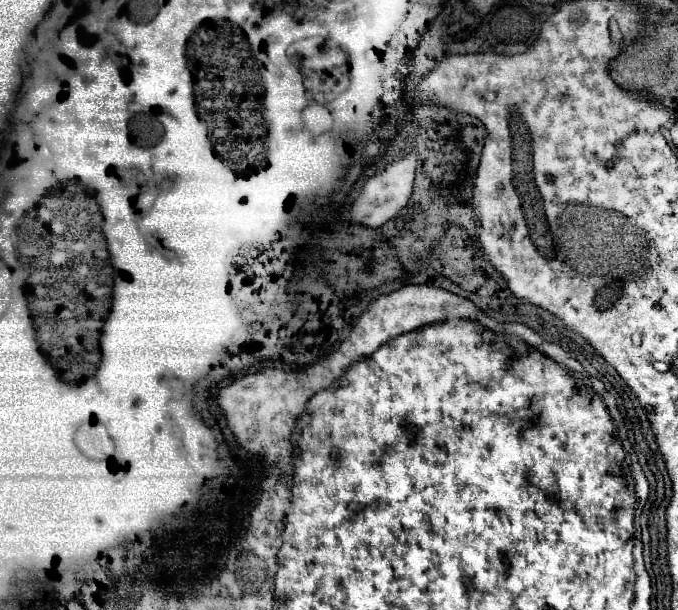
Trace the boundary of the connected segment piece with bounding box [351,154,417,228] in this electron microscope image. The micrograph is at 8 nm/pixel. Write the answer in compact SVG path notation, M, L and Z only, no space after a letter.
M407 154L403 158L399 158L397 162L389 164L383 172L371 176L365 180L365 186L361 190L361 194L357 196L357 200L351 206L351 216L355 222L365 224L369 228L379 228L383 226L391 216L397 216L399 210L407 204L407 200L411 198L411 180L415 178L415 164L417 164L417 156L415 154Z

